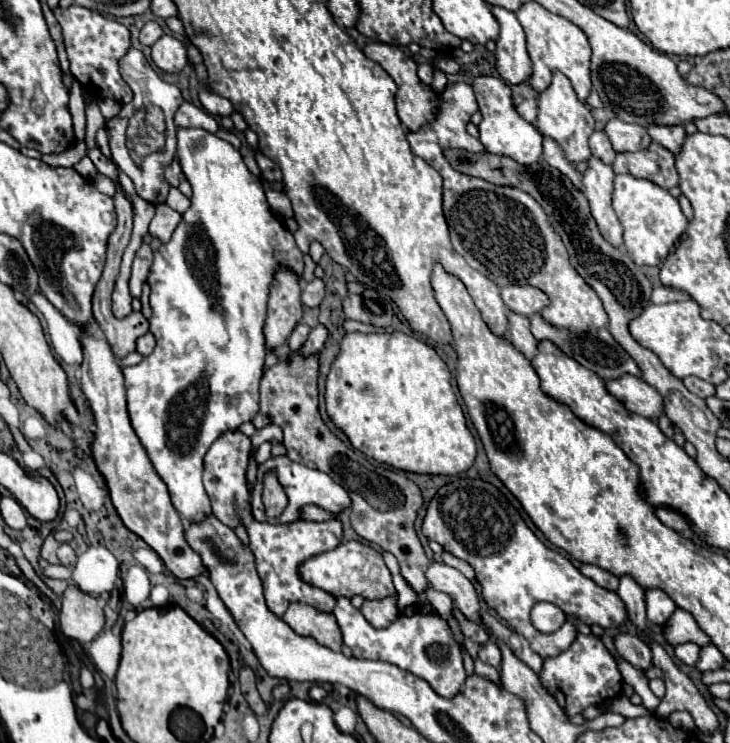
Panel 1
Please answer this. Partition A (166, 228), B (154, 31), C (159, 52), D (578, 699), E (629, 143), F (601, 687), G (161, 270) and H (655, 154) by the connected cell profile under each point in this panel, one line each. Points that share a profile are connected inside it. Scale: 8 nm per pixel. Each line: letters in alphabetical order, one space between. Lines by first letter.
A
B
C
D F
E
G
H

